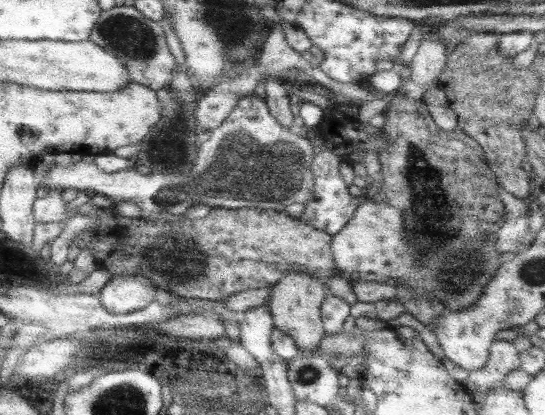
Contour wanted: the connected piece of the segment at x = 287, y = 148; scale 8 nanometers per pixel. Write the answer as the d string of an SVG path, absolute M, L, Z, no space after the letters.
M241 95L239 103L231 109L227 117L209 133L209 138L197 145L197 153L193 158L193 167L185 175L169 175L165 173L141 174L136 169L127 169L115 173L105 173L92 161L73 161L67 167L53 166L46 171L45 181L42 183L47 188L75 189L78 191L90 190L103 195L111 201L133 202L139 206L141 217L145 218L149 213L180 215L193 205L203 204L212 208L239 209L259 208L274 210L279 205L291 205L291 203L305 203L312 193L313 176L310 172L310 161L313 157L313 147L302 131L285 129L281 127L267 109L266 103L257 97Z

